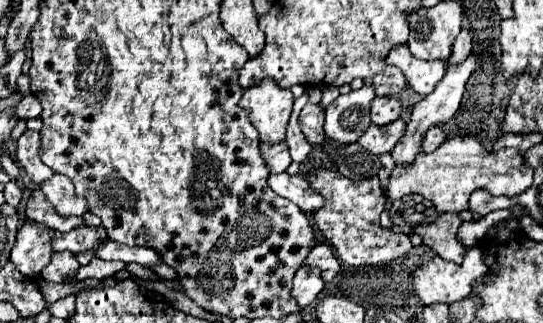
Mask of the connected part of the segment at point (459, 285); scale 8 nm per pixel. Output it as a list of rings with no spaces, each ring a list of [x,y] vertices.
[[[474,246],[466,252],[466,258],[464,258],[464,264],[458,266],[454,262],[446,262],[438,256],[434,256],[430,262],[422,264],[416,268],[414,272],[414,292],[418,294],[418,298],[422,300],[424,306],[432,306],[436,303],[452,304],[452,302],[458,302],[462,298],[466,298],[470,294],[470,286],[476,278],[480,276],[486,276],[488,270],[486,270],[486,264],[484,264],[484,254],[482,254],[482,248]]]

